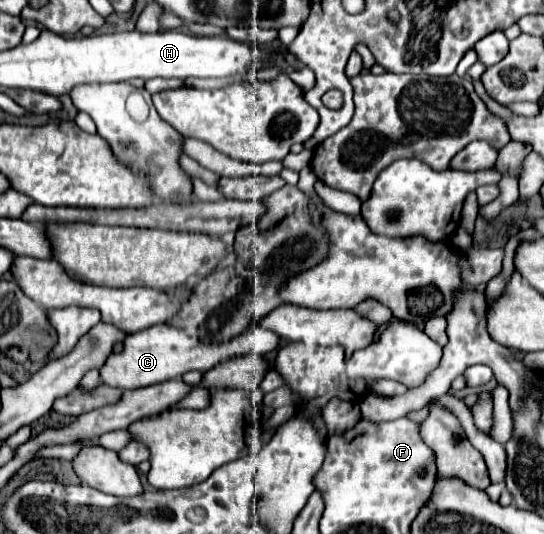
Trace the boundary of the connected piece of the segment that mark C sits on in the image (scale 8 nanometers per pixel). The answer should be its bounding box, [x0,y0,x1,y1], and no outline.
[99,326,279,390]

